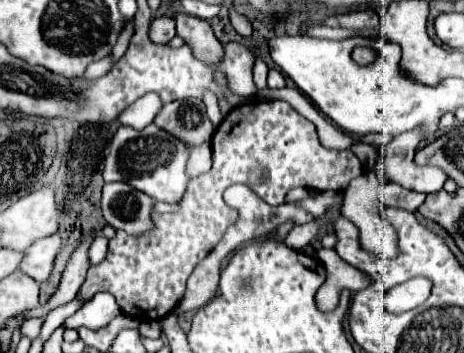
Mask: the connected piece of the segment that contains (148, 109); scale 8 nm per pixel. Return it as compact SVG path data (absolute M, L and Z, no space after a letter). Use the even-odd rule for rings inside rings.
M151 92L151 94L145 94L143 98L139 98L137 102L133 102L129 108L125 108L117 120L125 126L145 128L155 120L155 116L159 114L161 108L163 108L163 100L155 92Z

